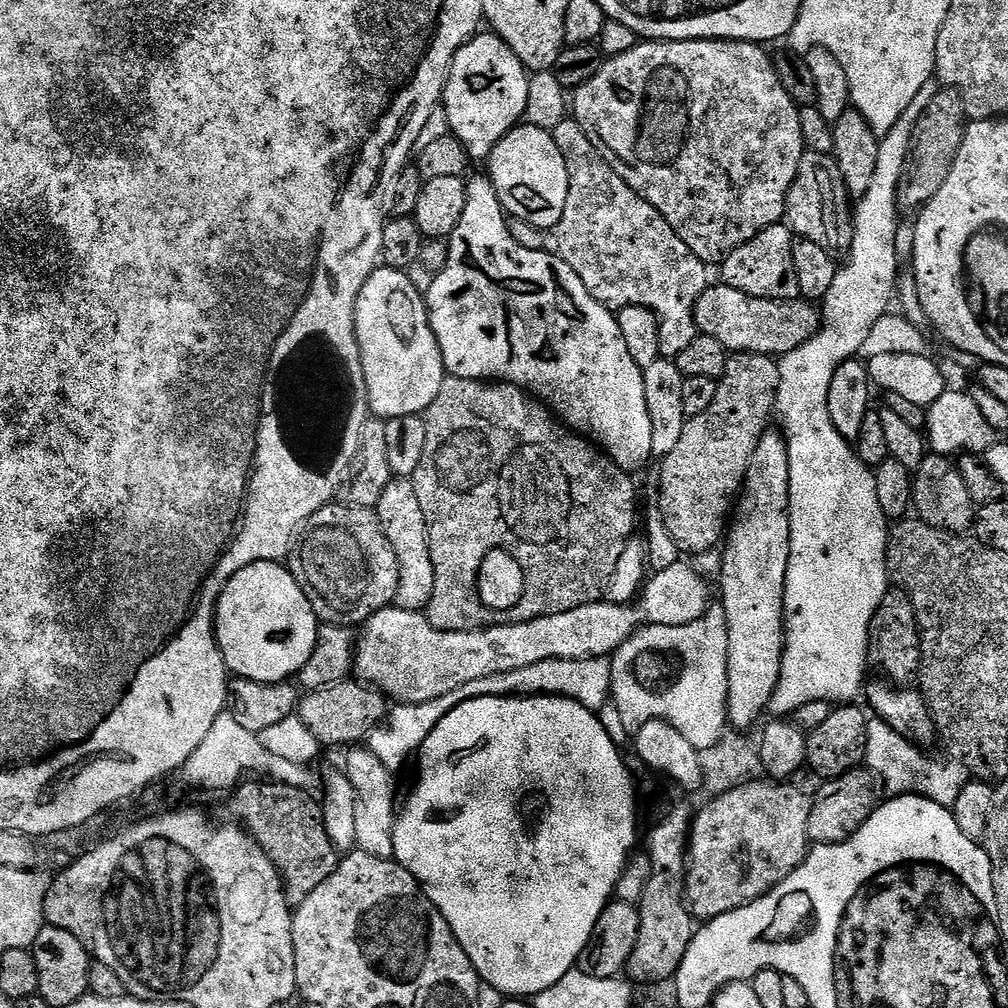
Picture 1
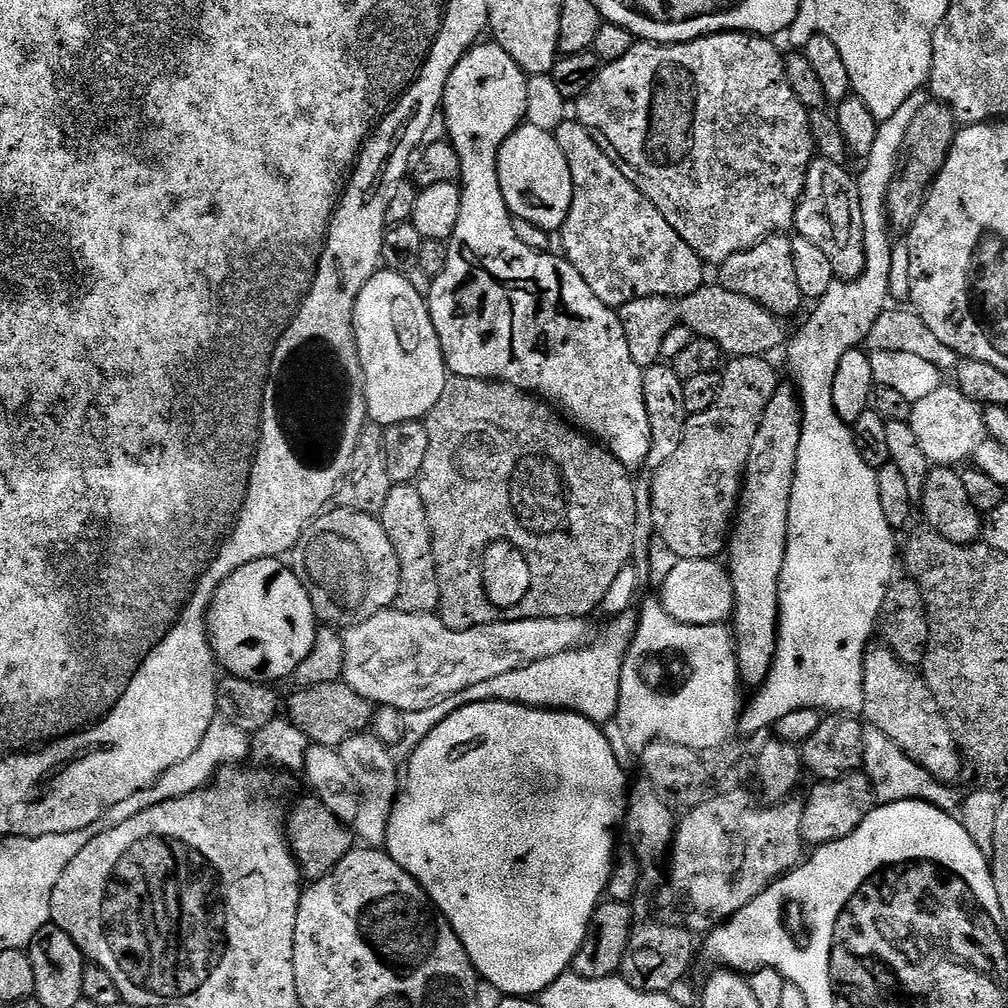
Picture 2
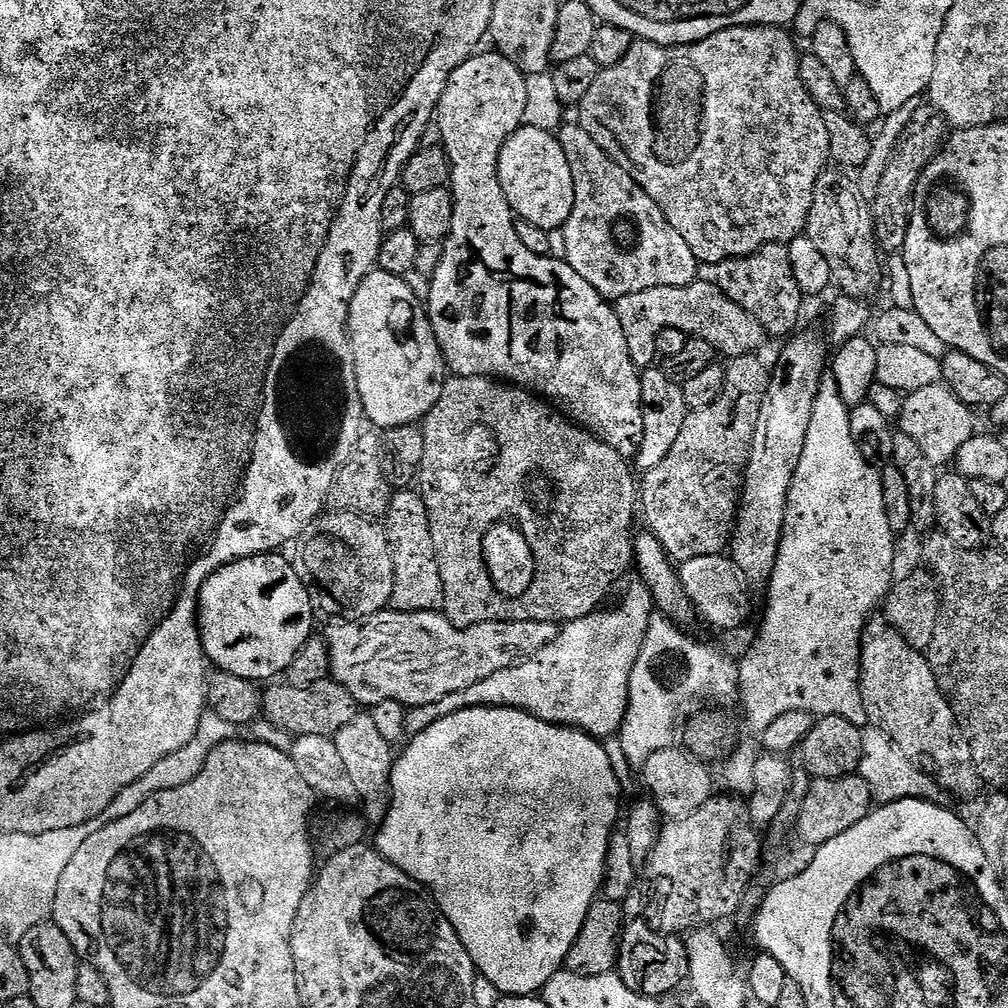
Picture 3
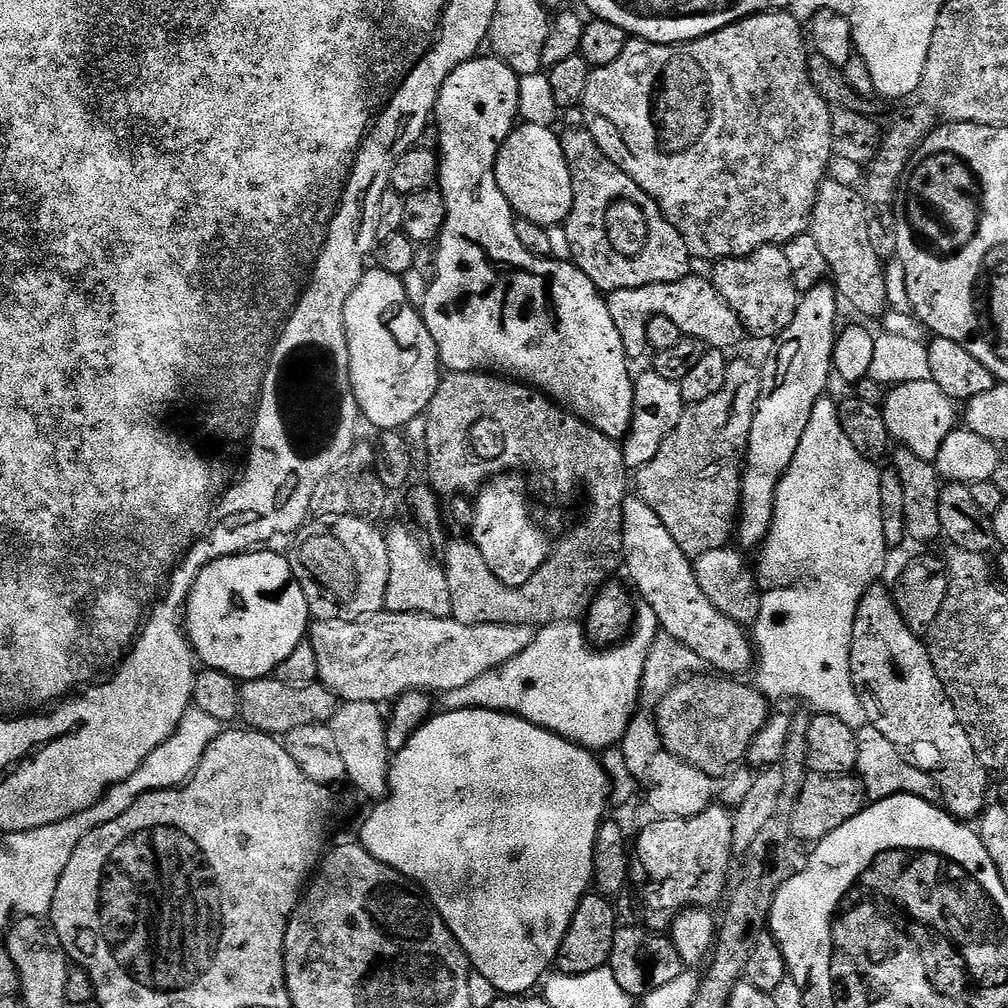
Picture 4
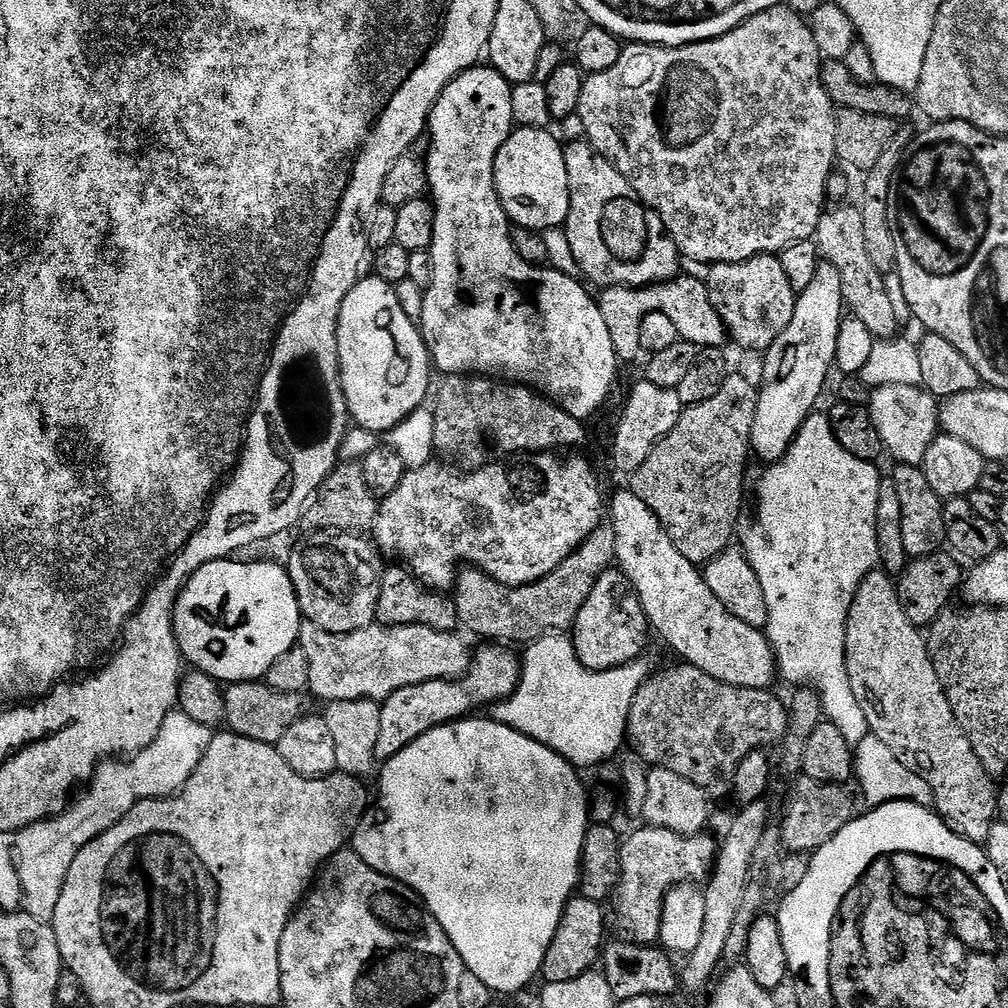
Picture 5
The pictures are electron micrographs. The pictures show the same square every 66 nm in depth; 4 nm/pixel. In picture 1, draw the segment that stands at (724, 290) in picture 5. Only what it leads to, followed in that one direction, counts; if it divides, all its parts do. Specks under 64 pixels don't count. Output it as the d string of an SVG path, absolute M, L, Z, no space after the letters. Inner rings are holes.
M774 222L763 228L754 238L727 253L719 265L719 279L742 294L767 300L799 300L798 274L794 271L794 233L787 223Z

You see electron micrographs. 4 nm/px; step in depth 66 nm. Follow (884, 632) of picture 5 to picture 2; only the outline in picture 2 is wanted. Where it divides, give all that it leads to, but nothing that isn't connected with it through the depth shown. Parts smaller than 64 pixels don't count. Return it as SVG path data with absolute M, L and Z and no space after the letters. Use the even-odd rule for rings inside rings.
M872 646L864 653L862 716L943 784L955 785L960 771L966 768L965 757L923 675L915 667L902 663L886 646Z

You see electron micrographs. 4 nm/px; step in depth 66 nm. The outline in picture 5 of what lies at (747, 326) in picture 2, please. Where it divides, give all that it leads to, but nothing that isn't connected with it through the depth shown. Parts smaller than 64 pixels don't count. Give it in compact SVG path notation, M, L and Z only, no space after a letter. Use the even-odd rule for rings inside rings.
M687 274L667 280L665 284L649 284L647 288L605 288L599 293L598 303L602 318L606 318L606 326L610 326L610 338L614 338L616 357L621 362L642 356L642 318L655 312L667 314L674 321L674 326L678 326L680 338L689 340L699 349L724 348L729 339L718 310L714 310L710 302L707 283Z

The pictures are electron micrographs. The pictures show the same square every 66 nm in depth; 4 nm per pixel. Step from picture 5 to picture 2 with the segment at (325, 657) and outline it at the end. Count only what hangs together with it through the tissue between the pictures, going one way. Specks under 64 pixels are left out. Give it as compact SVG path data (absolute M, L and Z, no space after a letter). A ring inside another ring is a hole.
M379 612L374 614L374 618L366 618L366 622L349 624L343 629L343 683L348 684L350 690L358 690L358 694L374 706L389 704L400 714L418 711L458 693L458 690L498 678L498 674L510 674L510 670L518 670L535 660L567 652L569 648L579 645L583 641L580 639L588 632L589 621L574 616L529 616L519 619L501 618L477 628L455 632L440 621L439 615L430 612Z

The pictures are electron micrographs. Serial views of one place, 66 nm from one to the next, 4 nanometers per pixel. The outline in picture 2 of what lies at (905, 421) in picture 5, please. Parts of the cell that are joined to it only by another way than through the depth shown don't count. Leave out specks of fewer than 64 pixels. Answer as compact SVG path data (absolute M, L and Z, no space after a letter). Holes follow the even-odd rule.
M941 386L926 398L913 403L910 423L922 451L926 453L929 465L932 466L951 468L971 461L978 446L982 446L986 438L984 408L966 398L966 394L962 394L955 386Z

